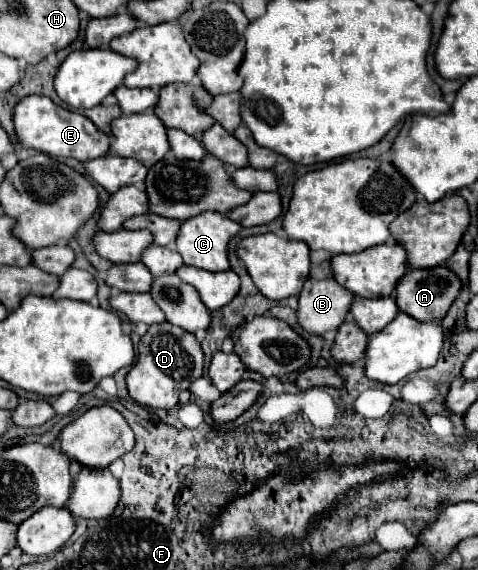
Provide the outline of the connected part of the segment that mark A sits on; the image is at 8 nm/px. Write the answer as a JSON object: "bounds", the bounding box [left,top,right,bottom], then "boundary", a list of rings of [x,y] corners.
{"bounds":[396,265,462,321],"boundary":[[[438,265],[436,269],[434,267],[412,269],[402,277],[402,281],[396,287],[396,303],[400,311],[412,315],[418,321],[432,321],[432,319],[442,319],[442,315],[446,315],[454,299],[460,295],[460,291],[462,291],[460,277],[446,265]]]}

